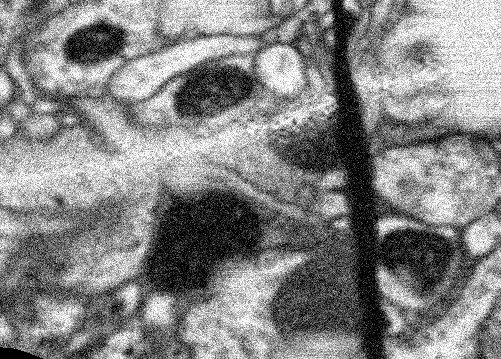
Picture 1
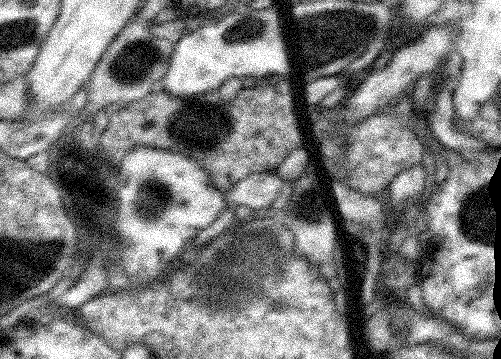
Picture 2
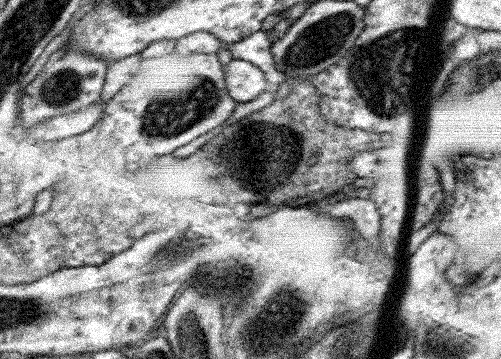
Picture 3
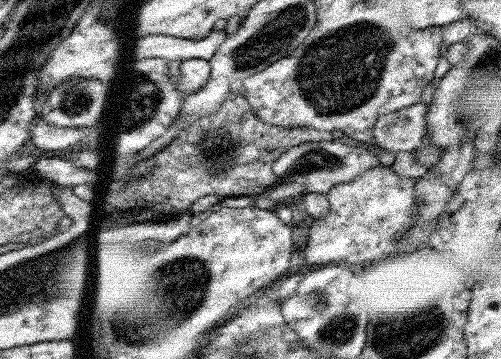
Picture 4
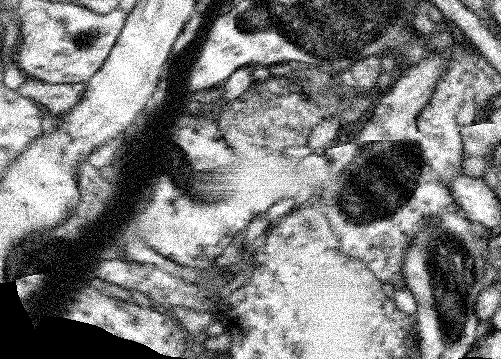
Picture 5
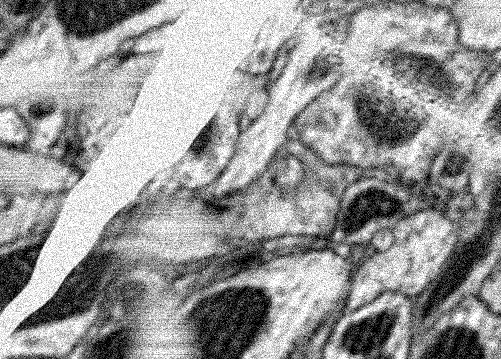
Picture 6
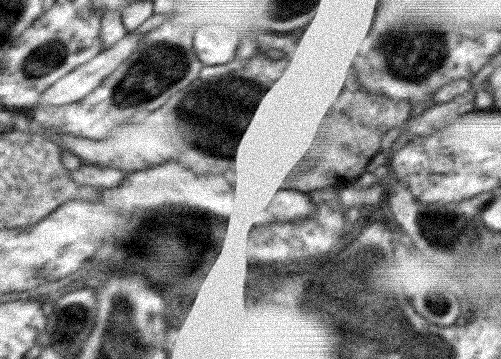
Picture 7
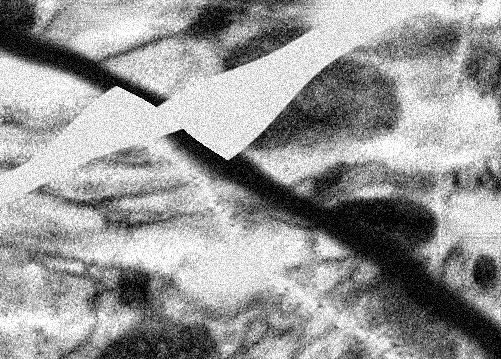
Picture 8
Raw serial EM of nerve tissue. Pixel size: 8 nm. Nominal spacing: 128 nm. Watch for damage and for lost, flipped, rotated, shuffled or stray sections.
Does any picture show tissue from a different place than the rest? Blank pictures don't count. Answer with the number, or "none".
8

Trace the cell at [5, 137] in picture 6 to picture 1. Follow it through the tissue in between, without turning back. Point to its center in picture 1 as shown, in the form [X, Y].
[140, 78]

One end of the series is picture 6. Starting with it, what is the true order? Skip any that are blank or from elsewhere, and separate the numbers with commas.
6, 4, 3, 7, 1, 2, 5

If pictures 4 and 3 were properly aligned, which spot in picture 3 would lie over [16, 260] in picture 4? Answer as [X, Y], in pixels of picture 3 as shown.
[79, 277]

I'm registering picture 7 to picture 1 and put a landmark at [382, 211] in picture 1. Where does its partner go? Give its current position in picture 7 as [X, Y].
[414, 189]

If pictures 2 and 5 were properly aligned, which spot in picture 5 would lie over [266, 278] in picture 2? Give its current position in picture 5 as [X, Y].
[324, 260]

